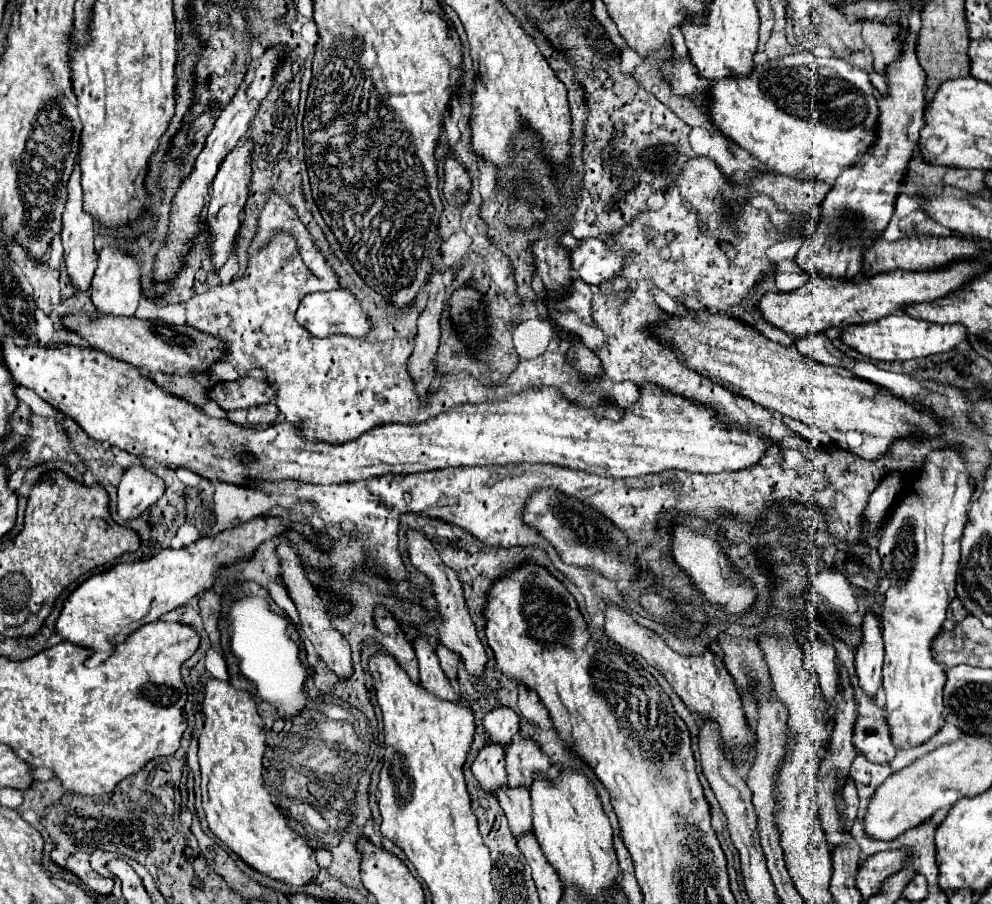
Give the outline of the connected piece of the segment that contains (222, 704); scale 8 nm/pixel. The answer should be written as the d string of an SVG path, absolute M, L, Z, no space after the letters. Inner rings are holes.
M209 680L205 686L205 702L203 702L205 726L199 736L199 764L201 764L201 802L207 816L207 824L211 832L233 850L249 868L289 886L307 886L319 874L319 866L315 862L315 852L309 844L295 834L283 814L271 802L269 792L263 786L261 770L263 770L263 754L265 754L265 722L257 714L257 704L249 696L249 692L235 690L229 682Z

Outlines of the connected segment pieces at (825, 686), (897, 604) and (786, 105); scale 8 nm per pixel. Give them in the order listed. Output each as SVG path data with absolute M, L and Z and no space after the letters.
M815 640L805 642L805 656L813 664L813 668L819 676L819 684L821 684L821 690L823 690L827 702L831 702L837 694L837 682L839 682L833 646L821 644Z
M935 450L925 462L925 470L919 480L913 484L909 496L905 494L901 502L897 502L893 510L893 518L889 514L879 542L879 554L883 560L883 570L889 578L889 590L885 592L885 606L881 612L883 624L883 640L879 620L873 612L865 616L863 622L863 644L855 654L855 674L859 678L859 686L865 690L869 698L877 698L881 686L881 668L883 668L883 690L887 696L885 704L885 720L889 724L893 746L901 750L909 750L925 744L941 730L943 718L943 686L945 686L945 666L937 664L931 654L933 636L941 632L941 624L945 620L945 610L955 598L955 578L961 558L961 534L967 524L967 510L971 502L971 486L965 472L965 462L961 452L957 450Z
M809 50L805 52L797 52L797 54L789 54L789 56L781 56L781 58L775 58L775 60L769 60L765 64L755 64L753 72L749 74L749 78L745 80L733 80L733 78L725 78L725 80L705 80L699 76L699 72L695 70L691 58L671 58L671 60L665 60L663 66L661 66L661 76L663 80L671 86L671 92L675 96L689 96L691 100L709 100L707 104L707 110L705 114L709 116L709 120L713 122L713 126L725 136L729 138L733 144L737 144L739 148L747 150L753 158L757 158L761 164L765 164L767 168L779 172L779 174L785 174L785 176L793 176L793 178L801 178L801 180L813 180L813 178L819 178L819 180L825 180L825 182L833 182L845 168L853 166L855 164L855 158L863 156L875 142L875 128L877 128L877 116L879 116L879 108L877 108L877 98L873 96L873 86L869 82L869 76L867 72L851 66L849 62L843 62L839 58L817 58L813 56Z

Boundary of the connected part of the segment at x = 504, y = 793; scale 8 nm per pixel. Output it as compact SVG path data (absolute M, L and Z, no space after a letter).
M501 788L497 792L497 800L507 816L507 822L515 840L533 832L531 796L527 788Z

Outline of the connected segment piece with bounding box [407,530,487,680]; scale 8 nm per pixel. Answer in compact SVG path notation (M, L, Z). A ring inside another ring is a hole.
M409 532L407 534L407 548L409 548L409 558L413 562L413 566L417 570L421 570L431 582L433 582L433 592L435 592L435 600L439 604L439 614L441 614L441 626L439 626L439 638L441 638L441 644L445 648L449 648L451 652L459 654L467 672L471 676L477 676L479 680L483 680L483 670L485 670L485 664L487 664L487 652L475 632L475 624L467 612L467 606L465 606L465 598L463 598L463 590L461 590L461 582L457 578L457 574L443 564L443 560L439 558L437 550L433 548L433 544L429 544L429 540L421 534L421 532Z

